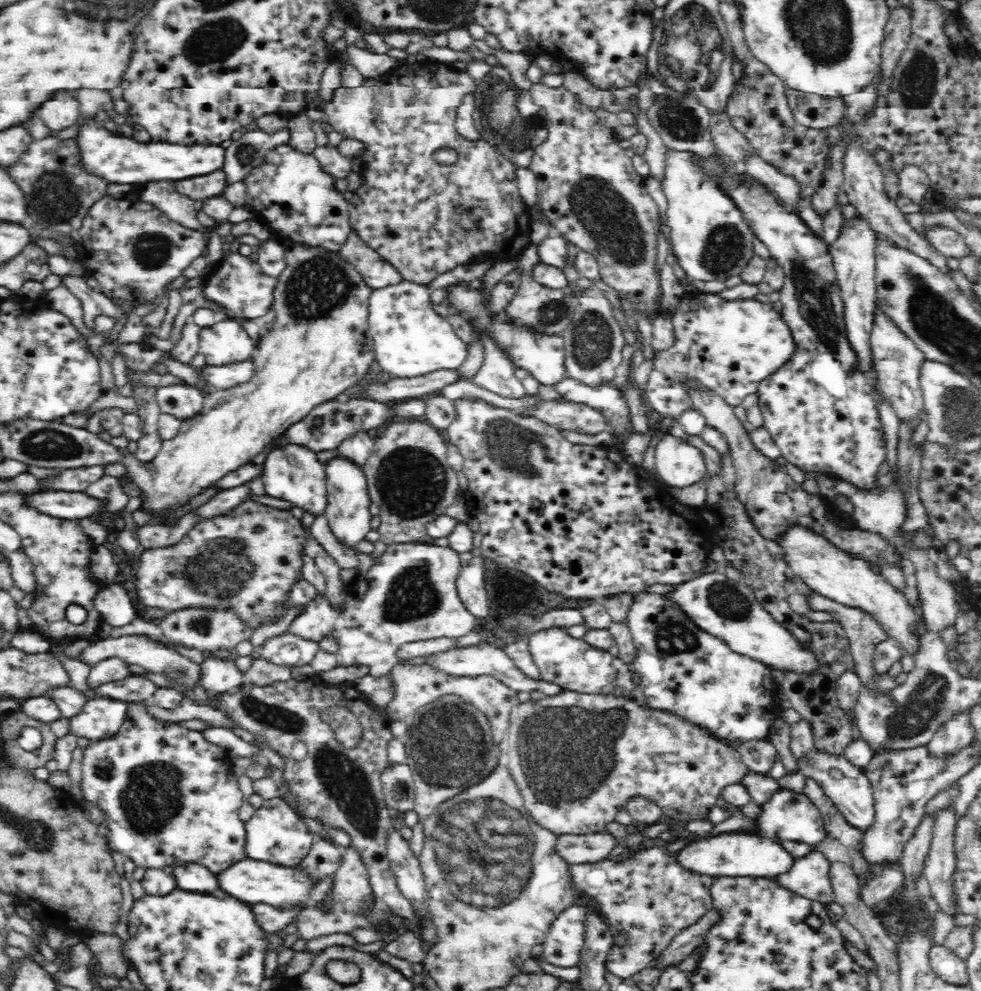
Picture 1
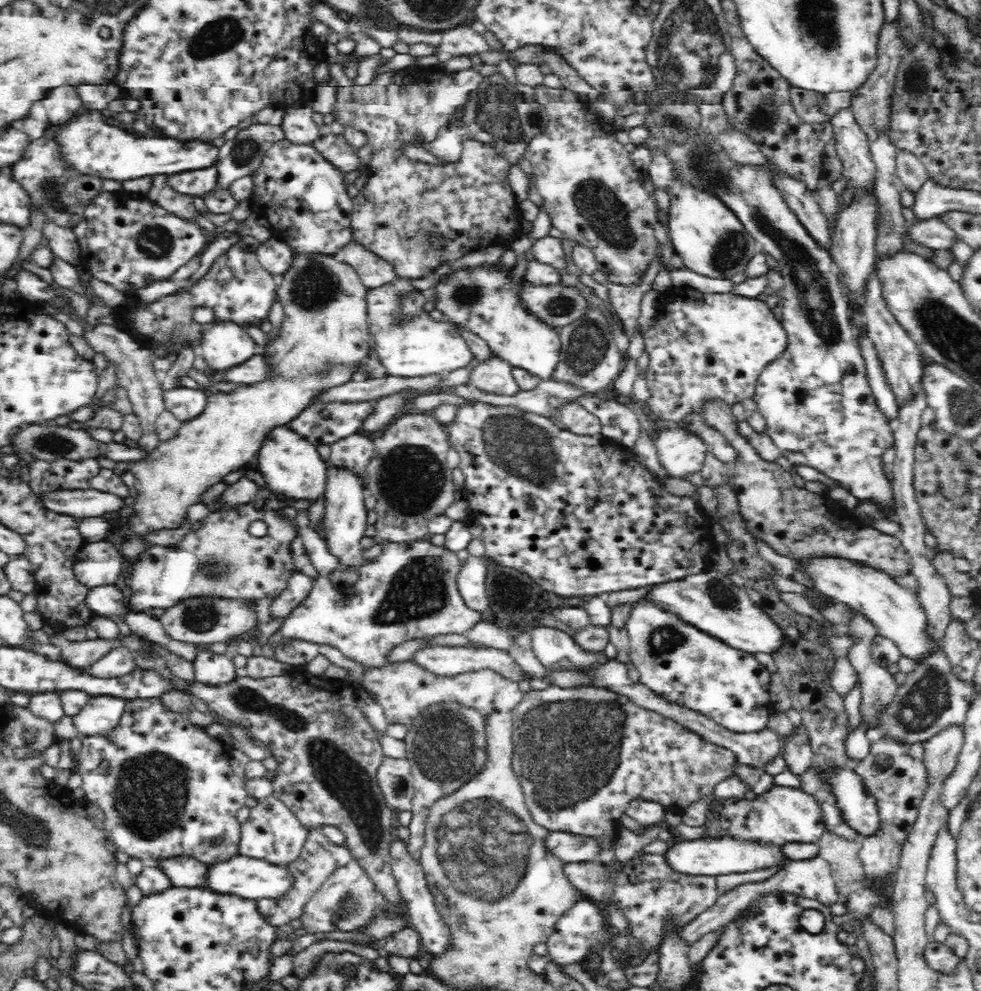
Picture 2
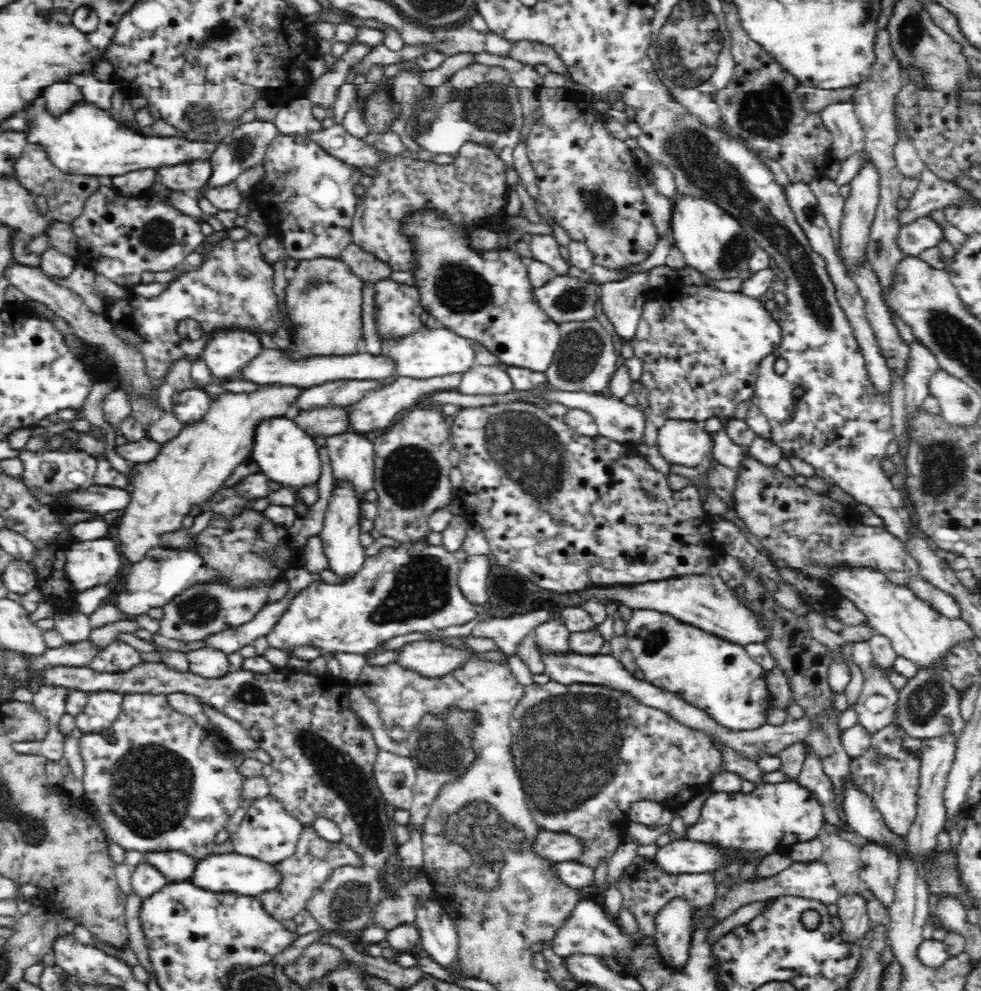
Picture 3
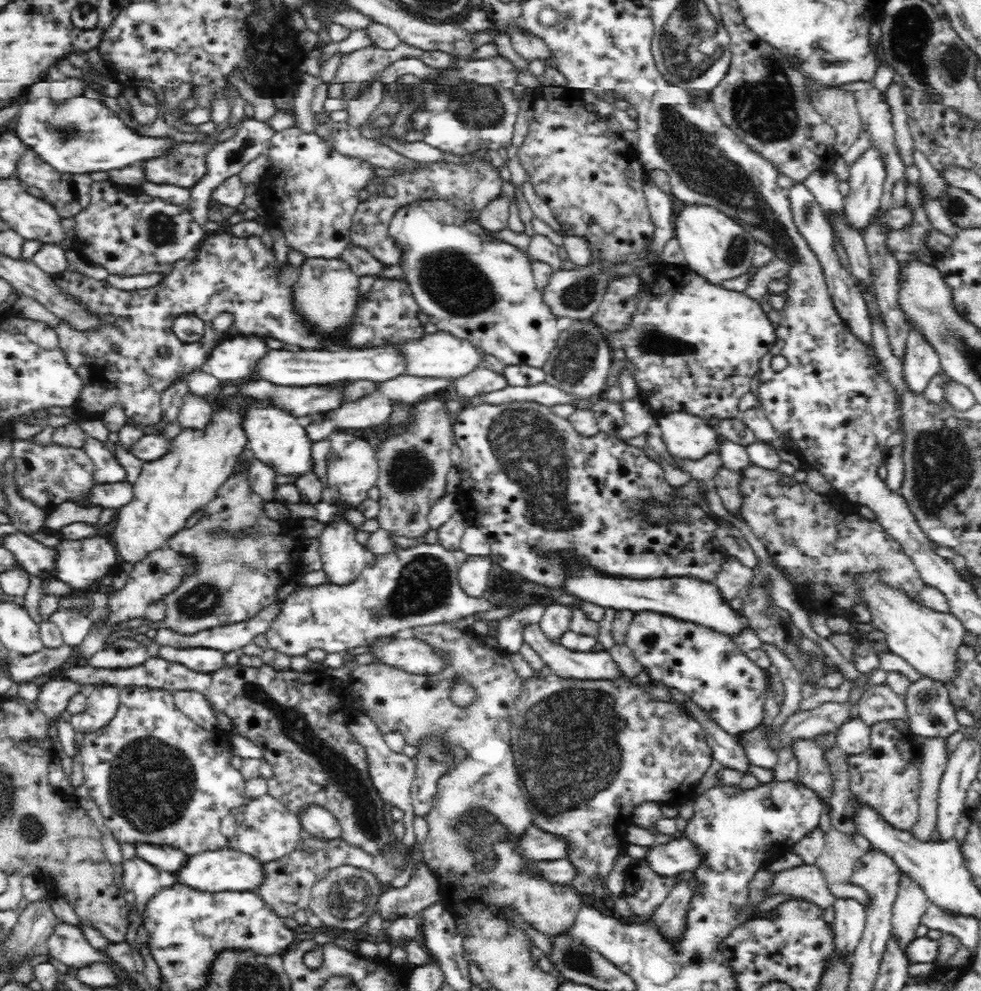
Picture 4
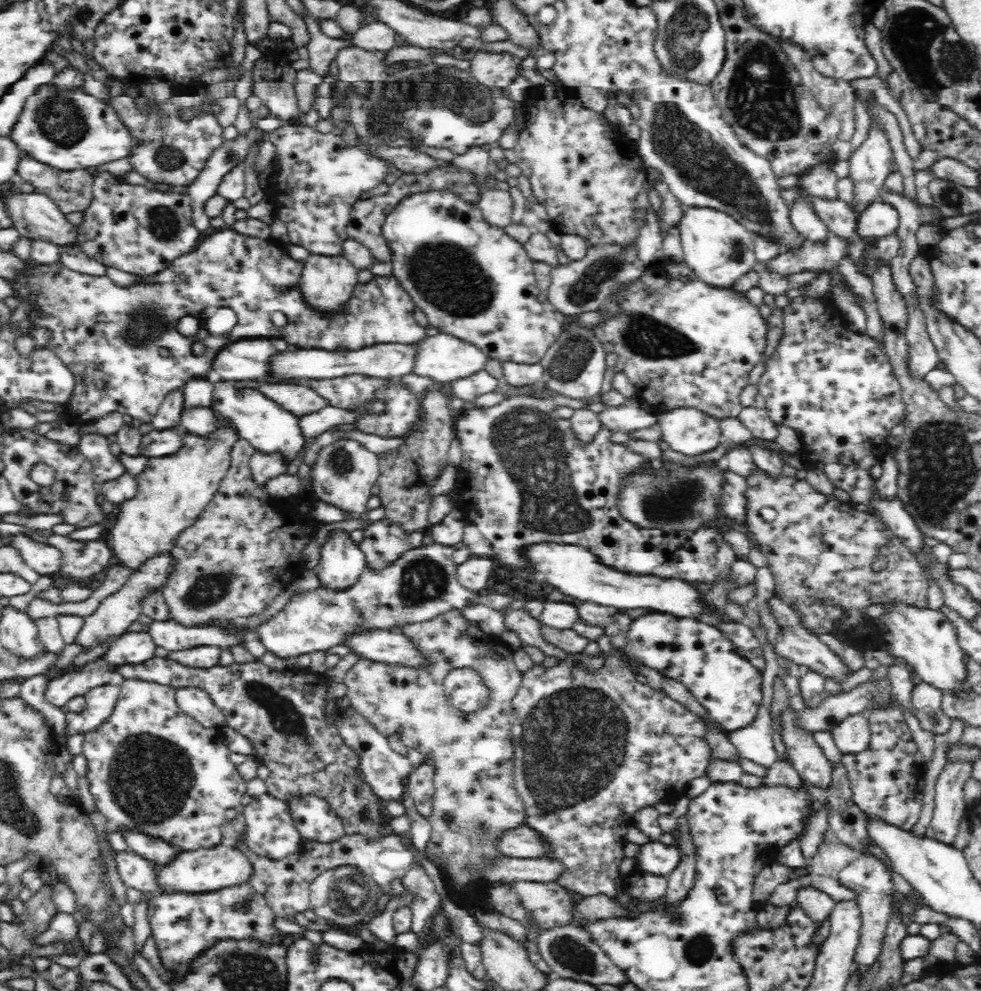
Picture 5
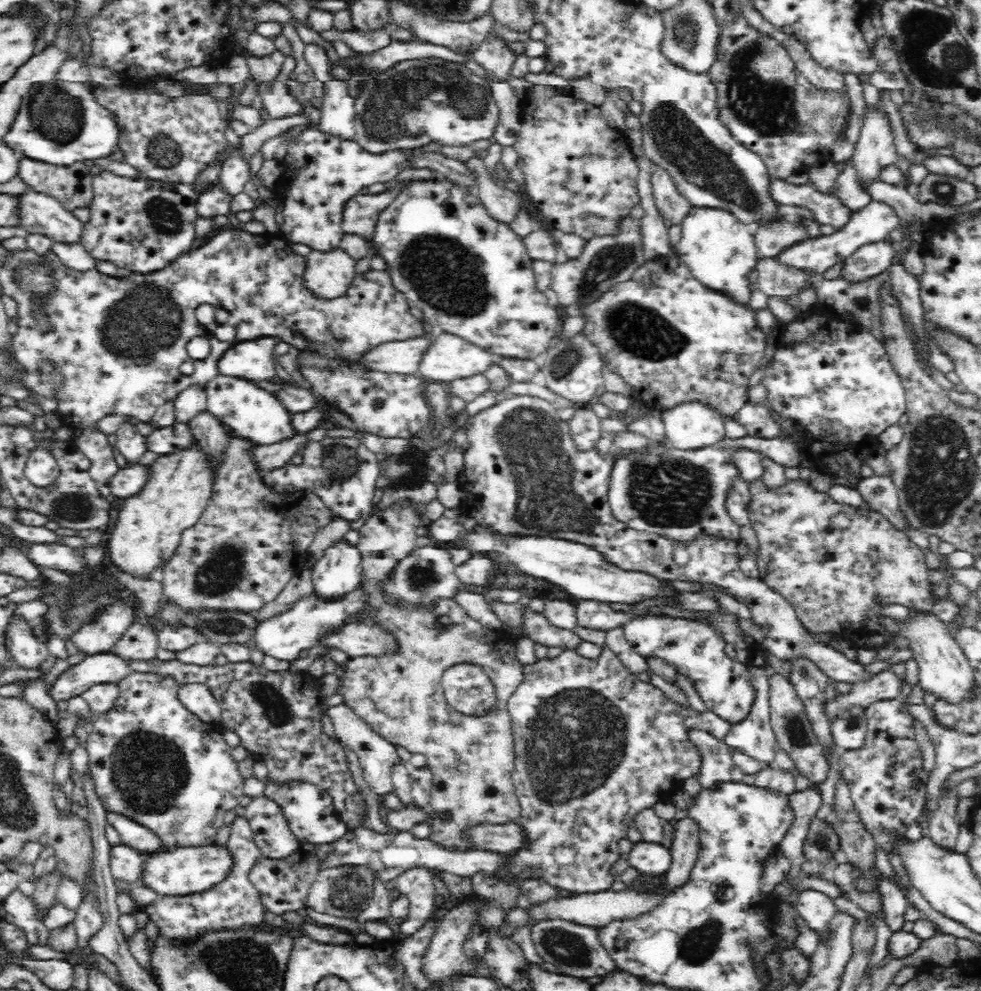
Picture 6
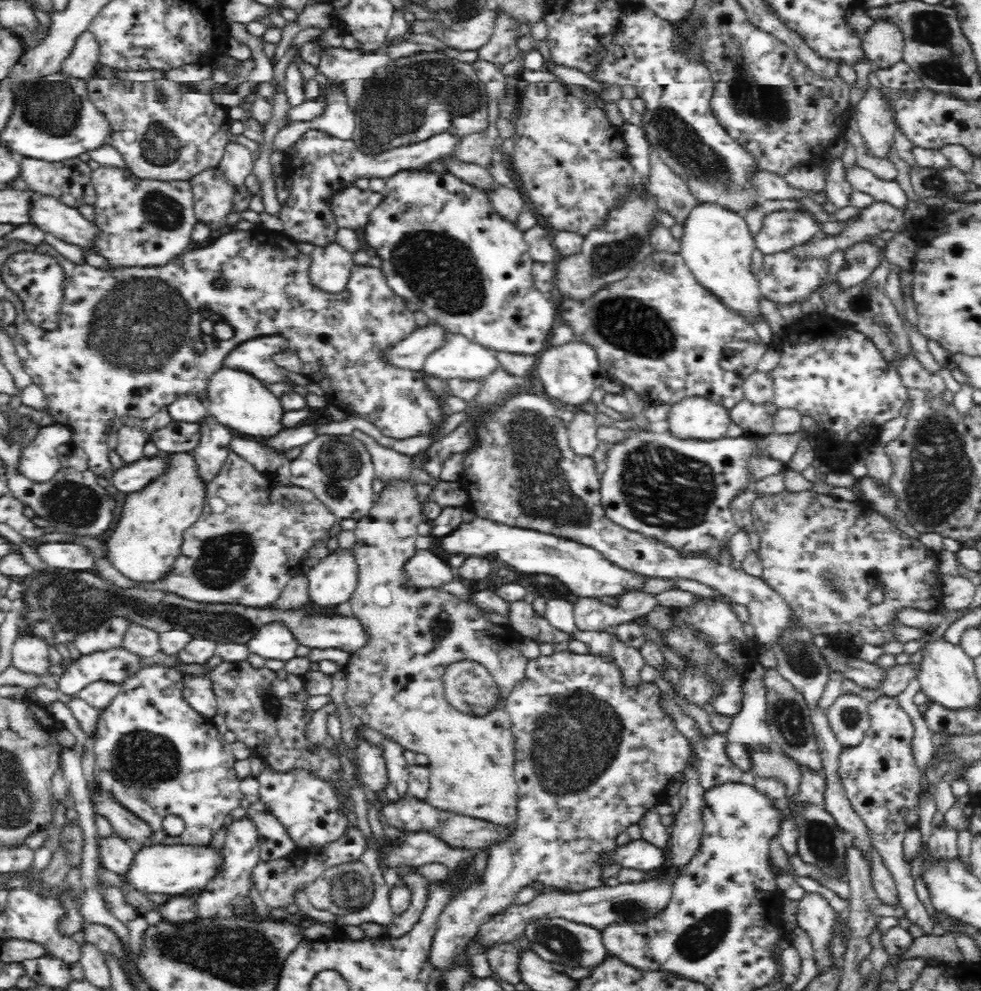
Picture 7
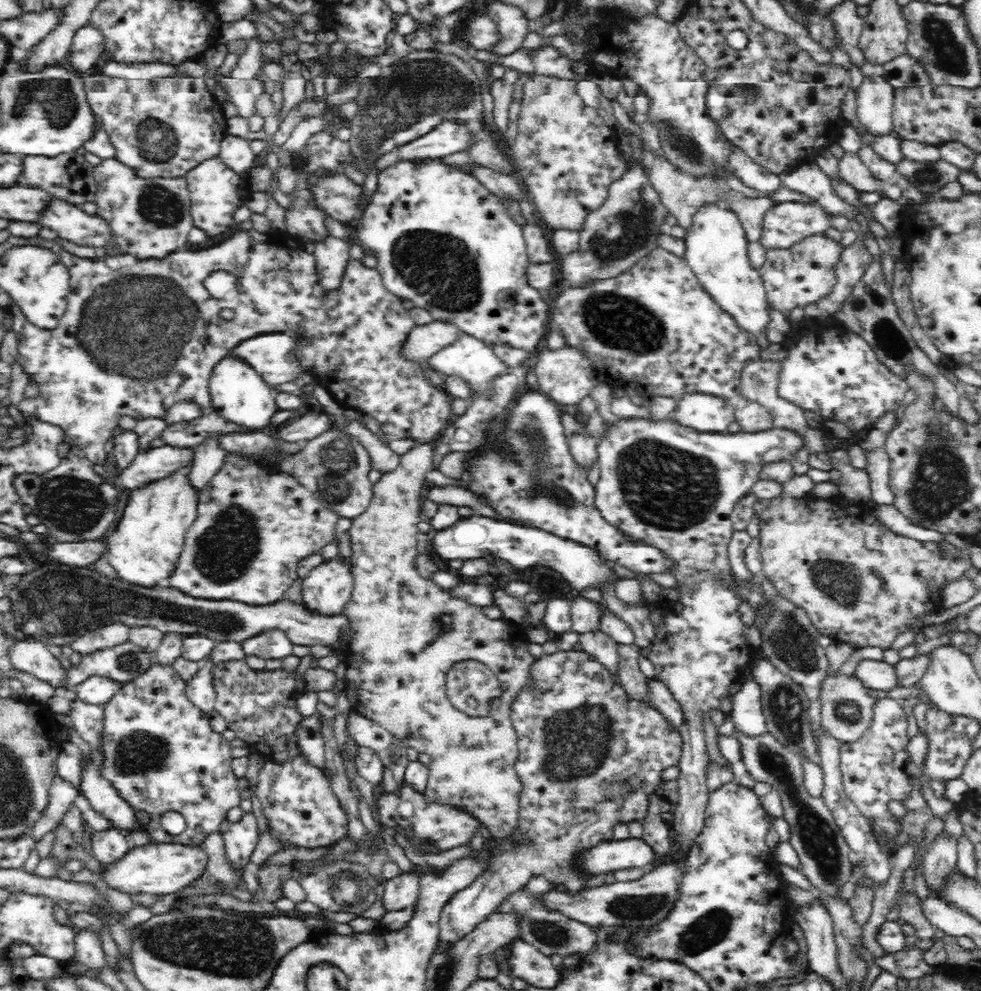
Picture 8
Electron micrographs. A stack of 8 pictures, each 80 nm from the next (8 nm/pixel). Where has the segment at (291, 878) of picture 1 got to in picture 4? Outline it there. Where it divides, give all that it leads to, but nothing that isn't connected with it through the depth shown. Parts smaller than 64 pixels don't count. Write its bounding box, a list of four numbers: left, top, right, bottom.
[173,846,263,894]

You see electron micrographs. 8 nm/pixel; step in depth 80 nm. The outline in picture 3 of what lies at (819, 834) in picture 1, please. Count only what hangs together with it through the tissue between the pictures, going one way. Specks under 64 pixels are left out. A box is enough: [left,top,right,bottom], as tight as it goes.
[686,779,824,901]

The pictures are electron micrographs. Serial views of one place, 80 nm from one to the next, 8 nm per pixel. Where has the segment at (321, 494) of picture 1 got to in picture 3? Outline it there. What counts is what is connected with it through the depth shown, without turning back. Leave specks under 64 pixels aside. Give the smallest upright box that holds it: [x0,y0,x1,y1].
[251,415,322,492]

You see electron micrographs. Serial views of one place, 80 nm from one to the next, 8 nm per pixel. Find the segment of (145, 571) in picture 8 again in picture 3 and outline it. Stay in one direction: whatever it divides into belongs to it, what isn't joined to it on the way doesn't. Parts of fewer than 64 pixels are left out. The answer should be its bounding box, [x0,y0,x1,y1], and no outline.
[117,384,304,562]

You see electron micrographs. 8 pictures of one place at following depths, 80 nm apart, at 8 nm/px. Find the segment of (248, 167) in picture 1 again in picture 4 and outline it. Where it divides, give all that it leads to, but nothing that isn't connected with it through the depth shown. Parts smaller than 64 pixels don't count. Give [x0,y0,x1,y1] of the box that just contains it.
[190,119,274,229]

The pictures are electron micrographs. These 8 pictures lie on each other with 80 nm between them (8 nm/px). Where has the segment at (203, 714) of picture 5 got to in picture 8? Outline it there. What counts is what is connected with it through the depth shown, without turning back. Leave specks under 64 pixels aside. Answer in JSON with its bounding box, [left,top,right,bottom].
[186,658,218,713]

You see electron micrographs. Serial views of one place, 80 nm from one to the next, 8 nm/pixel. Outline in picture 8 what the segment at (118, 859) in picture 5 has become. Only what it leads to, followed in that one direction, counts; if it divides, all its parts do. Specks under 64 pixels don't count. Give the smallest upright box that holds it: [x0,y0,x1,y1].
[89,826,130,863]

